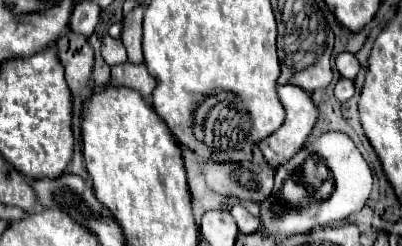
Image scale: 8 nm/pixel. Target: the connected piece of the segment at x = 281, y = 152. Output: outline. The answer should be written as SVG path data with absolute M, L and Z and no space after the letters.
M279 86L279 100L285 108L285 122L277 132L259 142L259 150L271 168L289 162L303 148L317 120L317 108L311 96L299 90L299 86Z

